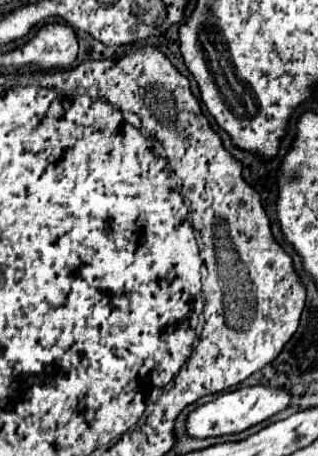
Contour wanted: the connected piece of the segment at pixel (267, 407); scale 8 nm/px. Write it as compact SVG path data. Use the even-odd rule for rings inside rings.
M267 386L239 388L239 390L233 390L233 392L227 392L227 394L219 396L213 402L201 404L195 410L191 410L187 420L185 420L187 436L189 438L211 438L211 436L237 434L237 432L243 432L243 430L247 430L247 428L271 418L273 414L283 410L287 404L289 404L287 390L267 388Z

